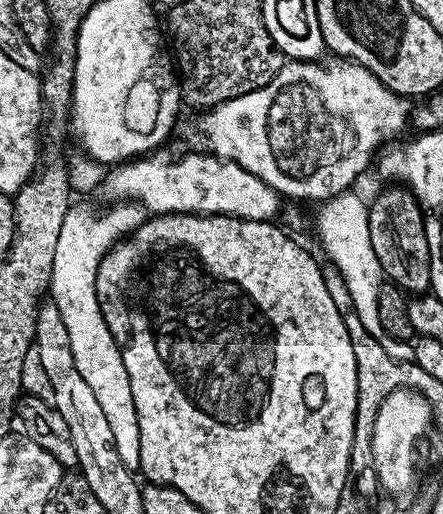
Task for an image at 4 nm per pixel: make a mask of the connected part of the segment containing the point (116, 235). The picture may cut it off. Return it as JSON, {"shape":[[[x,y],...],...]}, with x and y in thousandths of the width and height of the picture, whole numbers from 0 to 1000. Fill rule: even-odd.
{"shape":[[[176,395],[160,401],[153,416],[144,416],[135,463],[126,471],[126,502],[117,510],[111,562],[117,588],[144,619],[144,634],[153,634],[172,720],[181,720],[190,743],[208,751],[208,767],[217,767],[226,792],[235,796],[244,829],[253,829],[262,883],[271,883],[271,899],[280,899],[293,918],[309,920],[316,912],[316,821],[307,805],[307,782],[298,782],[298,751],[289,751],[280,696],[253,658],[253,642],[244,642],[244,626],[235,626],[235,611],[226,611],[217,560],[226,510],[298,440],[291,409],[271,399],[278,395],[260,397],[266,399],[257,409],[235,420],[219,420],[199,399]]]}

